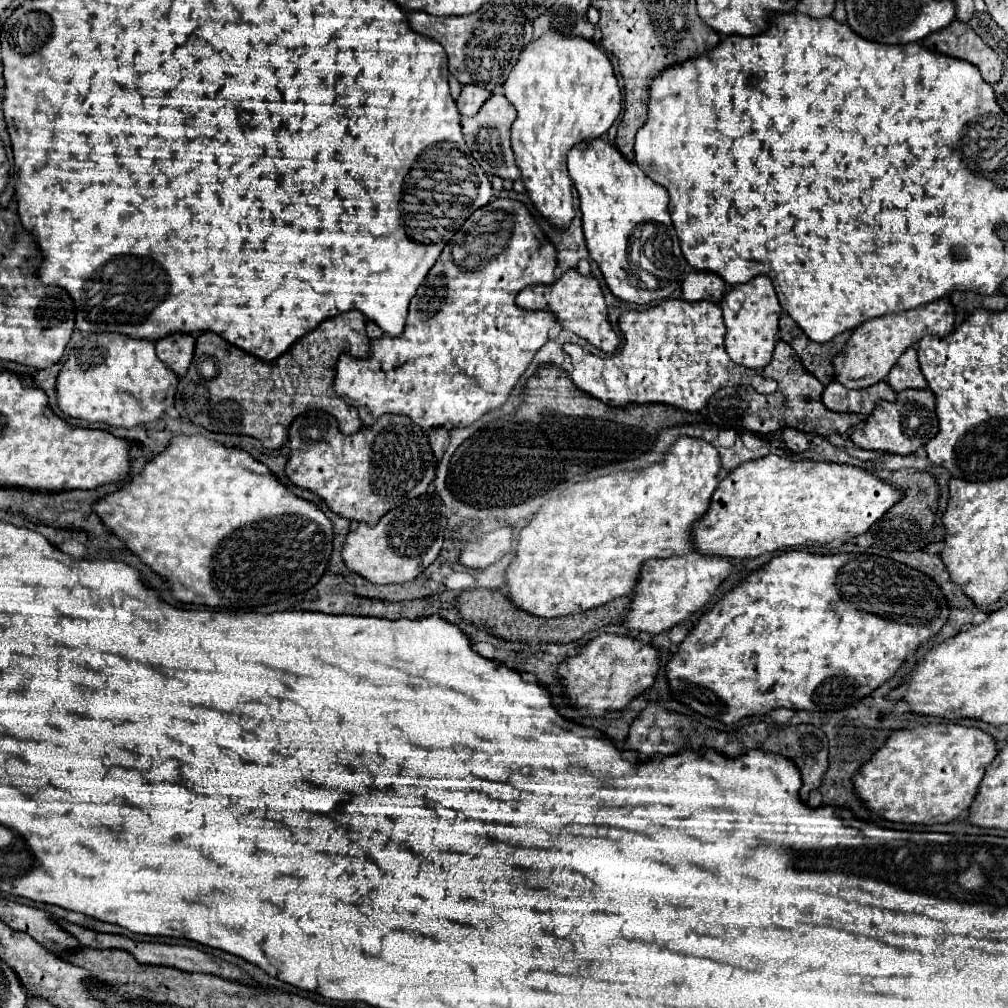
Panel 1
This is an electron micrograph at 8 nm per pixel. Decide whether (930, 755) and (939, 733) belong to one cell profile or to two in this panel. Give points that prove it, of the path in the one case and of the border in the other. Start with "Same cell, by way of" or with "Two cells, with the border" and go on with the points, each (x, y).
Same cell, by way of (941, 745)

